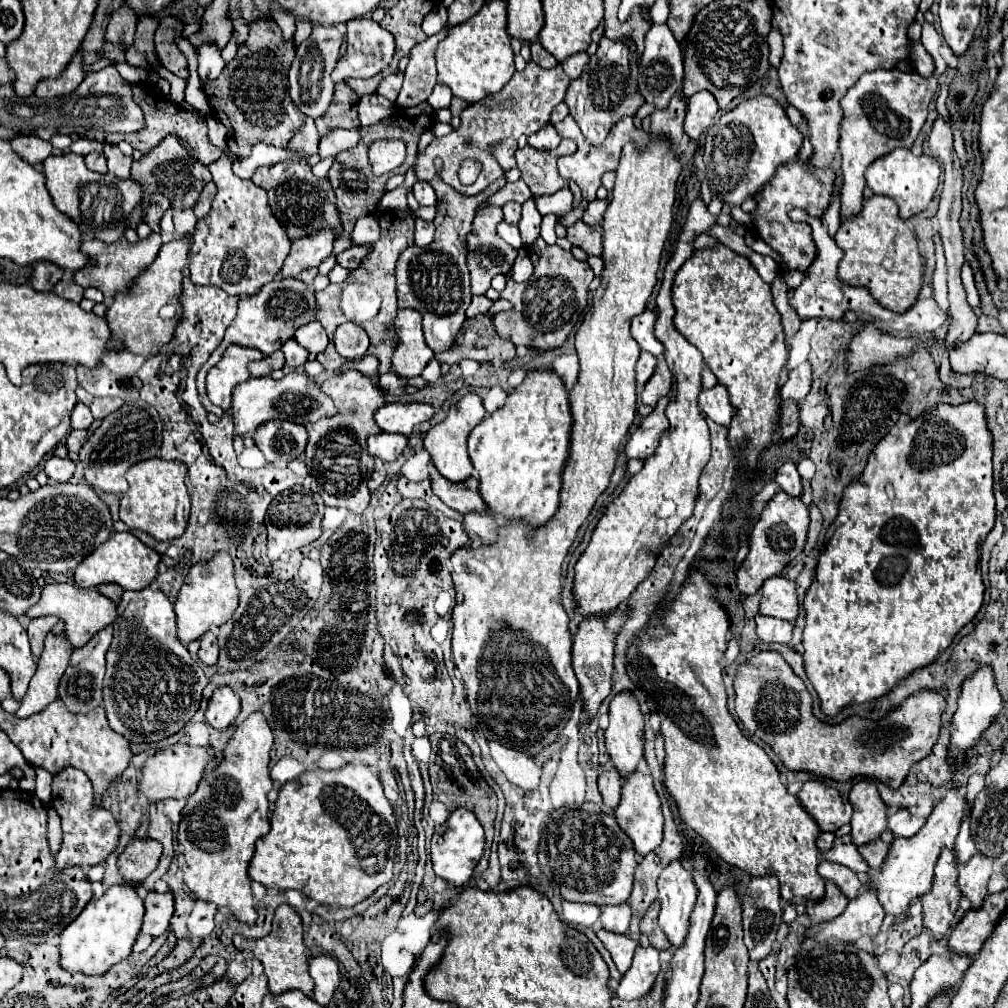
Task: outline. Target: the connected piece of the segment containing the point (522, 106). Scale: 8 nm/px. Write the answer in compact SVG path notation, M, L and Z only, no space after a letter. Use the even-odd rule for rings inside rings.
M529 60L525 70L513 74L513 78L505 86L505 90L501 90L499 94L487 96L481 102L469 104L461 112L459 130L439 138L439 140L433 140L427 146L427 150L417 156L417 162L415 162L417 178L429 182L435 176L441 176L441 180L445 184L453 186L457 192L461 192L465 196L473 196L473 194L485 190L493 180L503 176L503 168L497 166L497 162L491 156L491 144L495 144L503 138L519 138L523 134L531 136L531 134L539 132L545 124L549 124L549 116L551 116L553 108L559 102L563 102L565 92L569 88L569 82L571 82L571 78L563 72L561 64L557 64L553 68L541 68L539 64ZM437 158L443 162L441 172L437 172L437 168L435 168ZM465 158L475 158L483 164L483 170L481 170L479 178L471 186L463 186L459 182L459 176L457 176L457 170L459 170L459 166Z

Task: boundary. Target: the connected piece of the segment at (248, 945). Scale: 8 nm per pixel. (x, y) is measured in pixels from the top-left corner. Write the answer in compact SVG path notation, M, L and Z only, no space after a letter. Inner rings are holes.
M283 904L277 908L273 918L273 930L269 936L261 940L247 940L243 936L235 936L233 944L241 952L251 950L253 956L263 964L271 994L281 994L287 990L301 990L307 996L313 994L313 978L309 976L309 964L307 964L305 946L303 946L303 926L301 926L299 914L291 906Z

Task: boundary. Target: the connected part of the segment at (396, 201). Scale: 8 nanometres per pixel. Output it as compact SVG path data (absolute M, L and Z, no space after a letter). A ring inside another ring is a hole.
M409 168L409 170L405 172L405 181L403 184L395 190L384 194L379 202L380 206L384 210L393 210L395 208L406 210L408 208L407 193L415 182L417 182L417 178L415 178L415 168Z

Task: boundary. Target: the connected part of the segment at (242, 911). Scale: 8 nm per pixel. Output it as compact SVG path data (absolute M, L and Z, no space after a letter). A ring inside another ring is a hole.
M251 714L225 748L225 758L215 766L215 780L201 782L199 790L187 798L183 818L177 830L185 866L183 882L195 900L205 900L217 908L227 908L239 922L255 924L251 880L247 874L257 838L265 836L269 826L267 792L273 788L269 776L269 750L273 732L263 714Z

